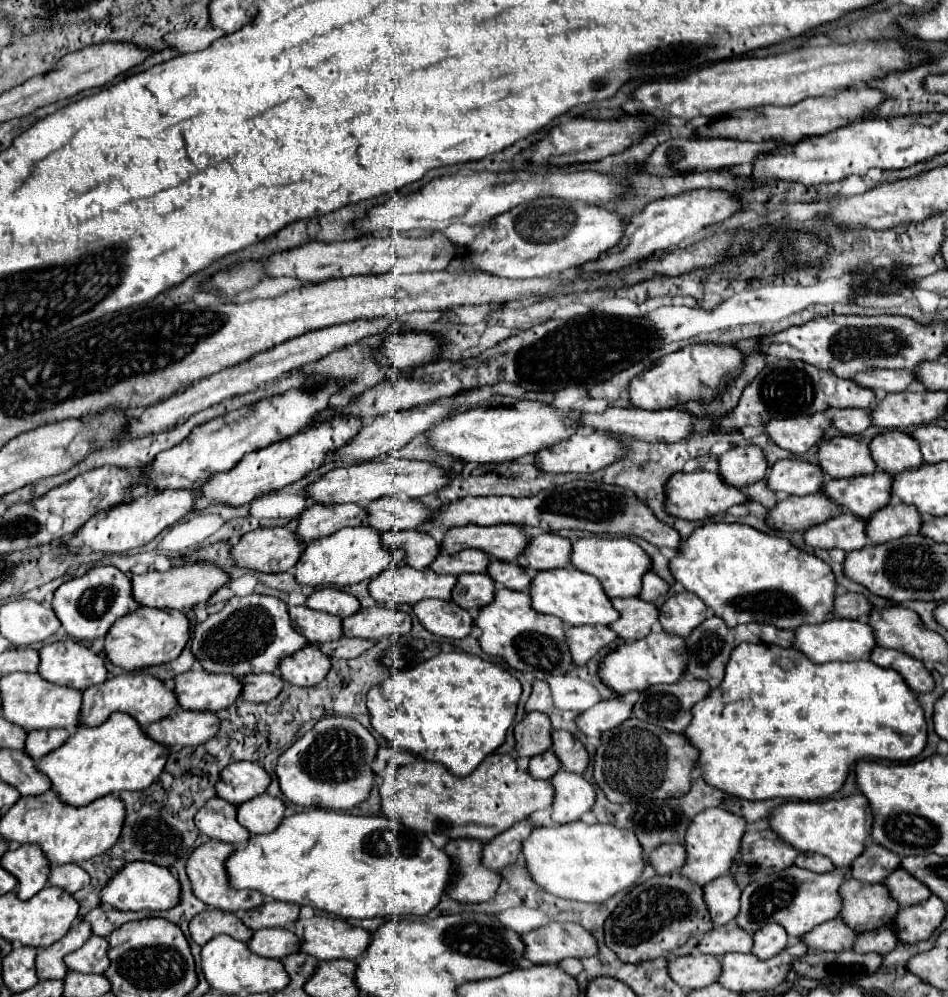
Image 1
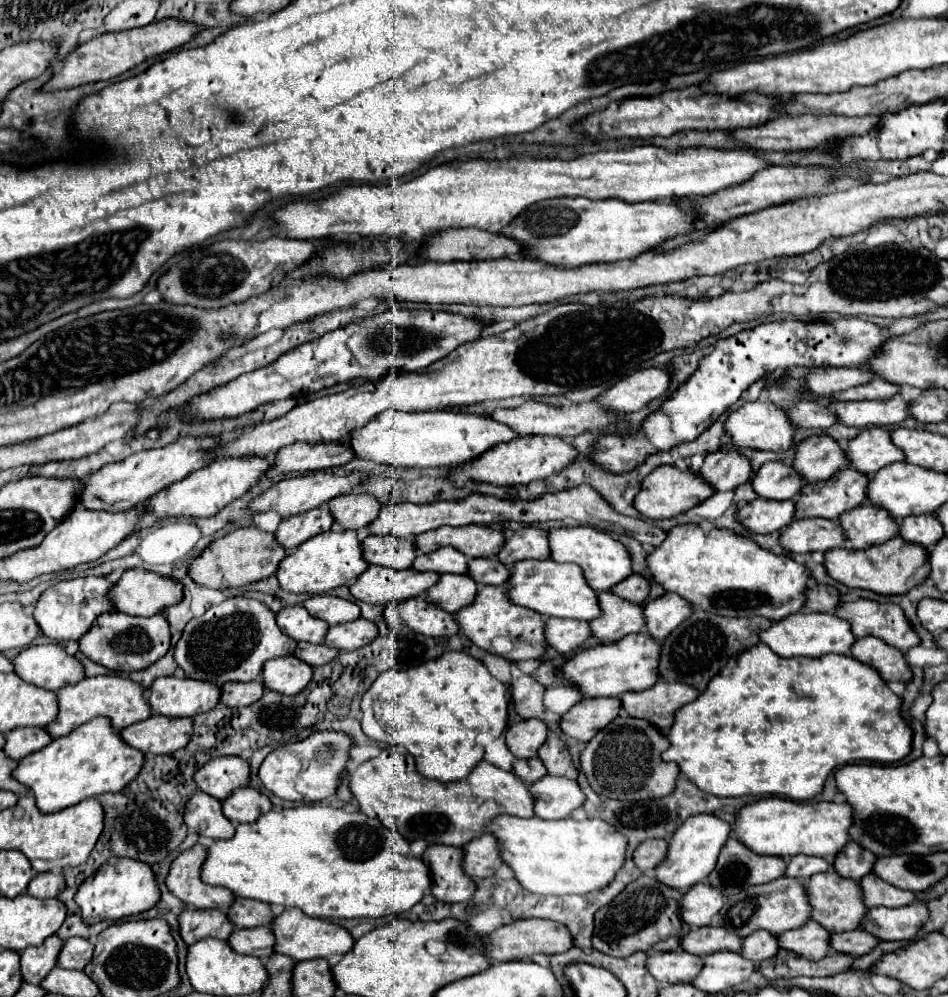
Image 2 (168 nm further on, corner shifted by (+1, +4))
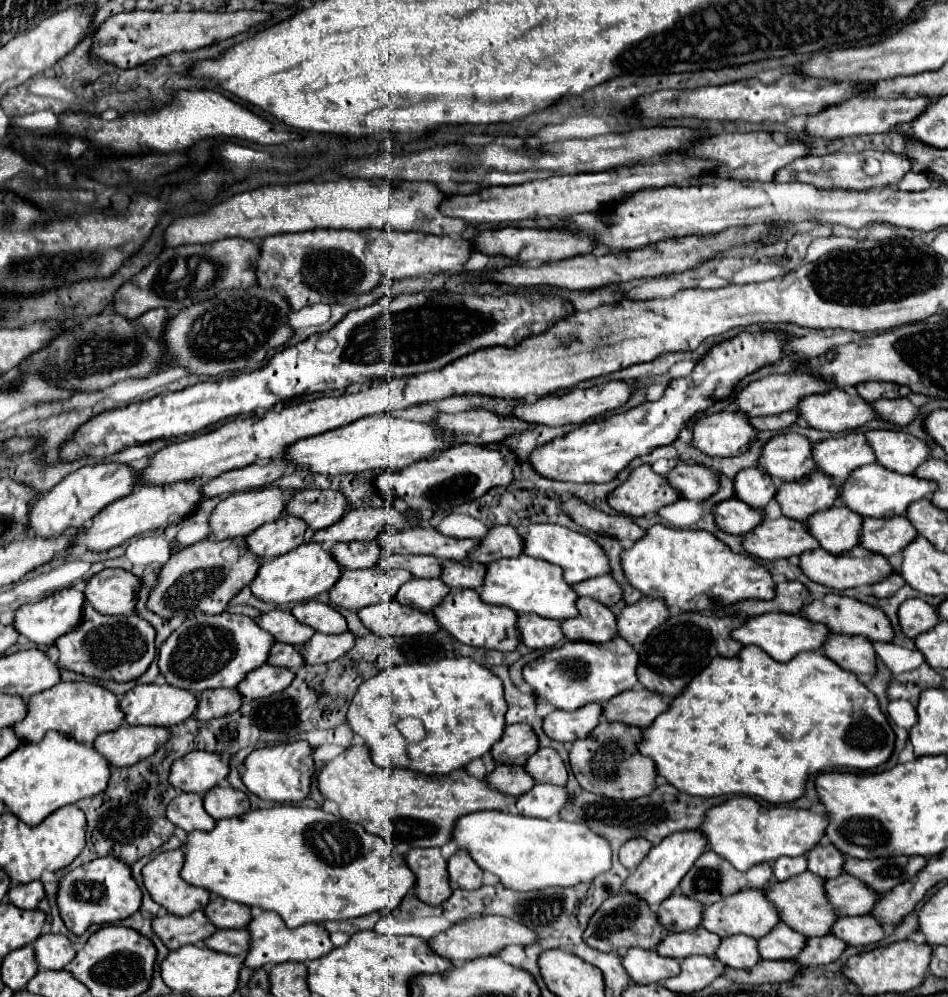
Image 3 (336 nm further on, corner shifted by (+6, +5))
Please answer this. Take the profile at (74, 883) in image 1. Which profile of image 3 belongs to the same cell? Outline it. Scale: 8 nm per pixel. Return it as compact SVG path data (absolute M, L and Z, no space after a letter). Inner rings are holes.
M39 880L31 882L31 884L17 884L17 886L9 888L7 898L11 904L17 904L19 908L33 910L45 898L45 888Z

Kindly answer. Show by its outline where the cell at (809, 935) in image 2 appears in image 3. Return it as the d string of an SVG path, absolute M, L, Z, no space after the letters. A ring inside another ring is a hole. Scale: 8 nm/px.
M777 924L767 936L759 940L759 954L761 958L771 958L771 960L791 960L799 956L803 950L803 944L807 938L793 928L787 928L787 924Z

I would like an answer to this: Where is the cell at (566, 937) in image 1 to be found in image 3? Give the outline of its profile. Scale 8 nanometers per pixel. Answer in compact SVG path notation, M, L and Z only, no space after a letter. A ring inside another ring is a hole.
M481 916L475 920L463 920L455 924L447 932L441 932L435 938L431 938L429 944L439 956L445 956L453 962L467 962L467 960L499 954L503 948L513 946L513 944L529 946L529 944L535 944L535 940L539 940L539 936L535 936L531 928L527 928L525 924L519 924L517 920L511 920L505 916Z

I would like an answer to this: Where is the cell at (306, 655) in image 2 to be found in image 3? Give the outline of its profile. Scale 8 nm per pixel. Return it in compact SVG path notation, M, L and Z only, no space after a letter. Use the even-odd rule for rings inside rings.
M277 642L277 644L271 648L271 656L269 656L267 664L281 666L281 668L289 668L289 670L297 672L297 670L303 666L303 654L299 652L299 648L291 646L291 644Z

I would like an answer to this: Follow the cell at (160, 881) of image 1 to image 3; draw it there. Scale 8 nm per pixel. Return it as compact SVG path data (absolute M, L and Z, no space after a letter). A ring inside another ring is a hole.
M105 856L89 864L83 864L61 878L57 892L57 906L61 910L65 926L73 934L81 936L91 924L113 924L117 920L129 918L141 908L141 898L143 894L131 874L131 868L123 864L123 860Z

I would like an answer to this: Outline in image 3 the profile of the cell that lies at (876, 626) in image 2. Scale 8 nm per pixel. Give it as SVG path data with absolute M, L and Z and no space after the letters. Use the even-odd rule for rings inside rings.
M827 594L823 600L811 600L807 606L803 606L801 614L807 616L809 620L817 620L817 622L827 624L833 634L861 634L873 642L893 642L893 638L895 638L895 630L889 622L887 614L881 608L869 606L869 604L859 602L855 598Z

